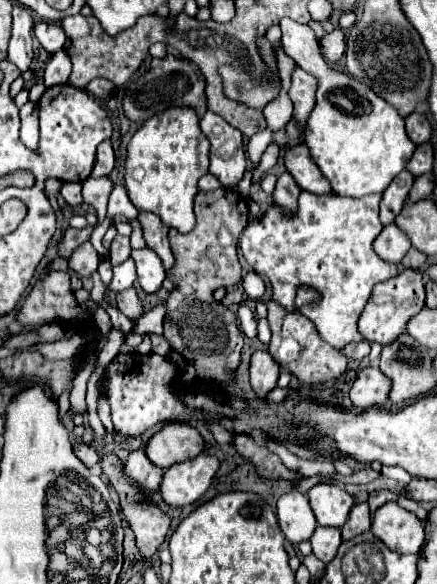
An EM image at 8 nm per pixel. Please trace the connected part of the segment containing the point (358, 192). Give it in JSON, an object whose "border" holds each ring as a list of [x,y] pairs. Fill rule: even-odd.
{"border":[[[282,18],[280,28],[284,52],[320,82],[316,108],[308,118],[304,140],[314,162],[328,178],[334,194],[360,198],[366,194],[384,192],[392,178],[406,168],[408,158],[416,150],[416,144],[404,130],[404,118],[398,114],[398,110],[394,110],[394,106],[376,96],[364,82],[332,70],[320,54],[314,32],[306,24]]]}

